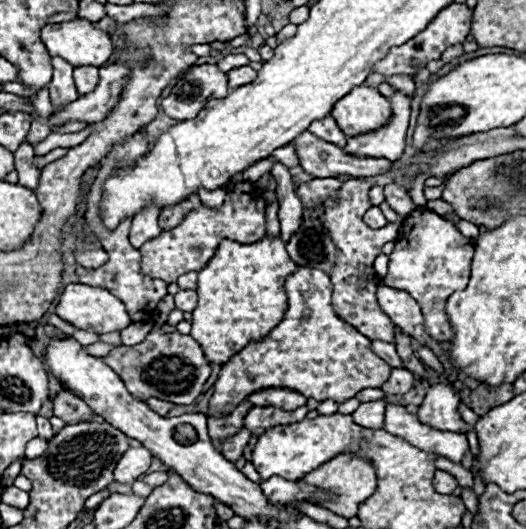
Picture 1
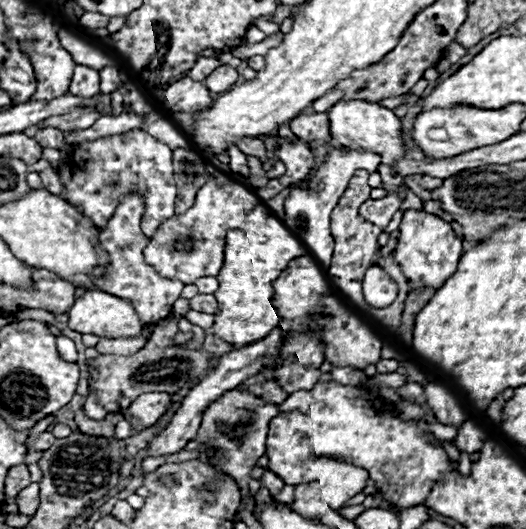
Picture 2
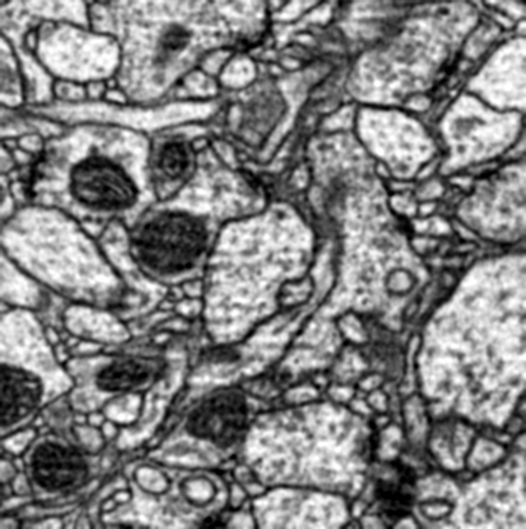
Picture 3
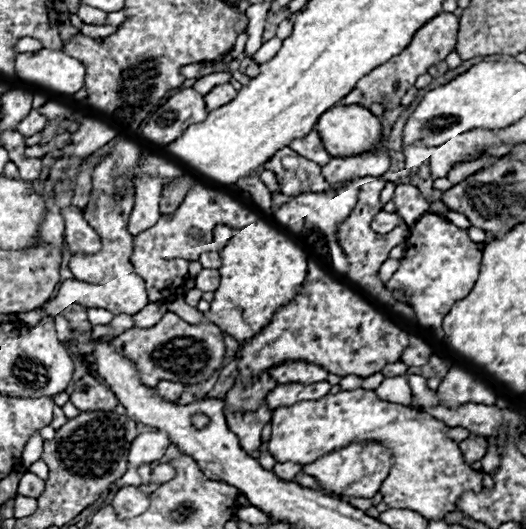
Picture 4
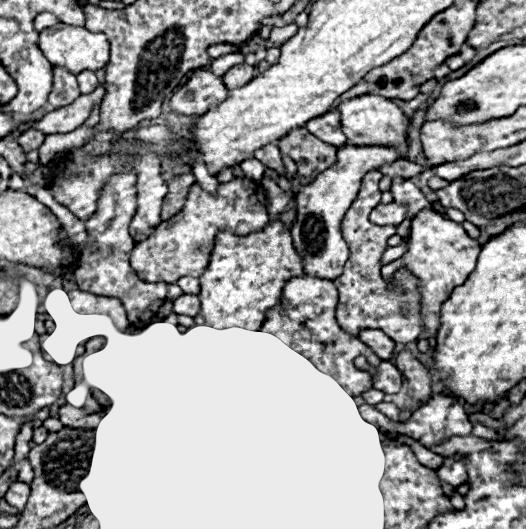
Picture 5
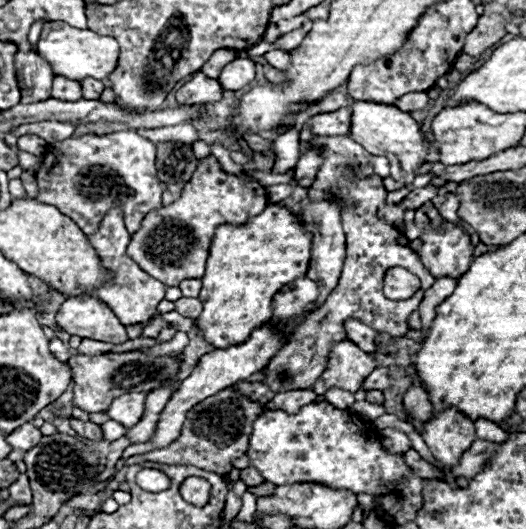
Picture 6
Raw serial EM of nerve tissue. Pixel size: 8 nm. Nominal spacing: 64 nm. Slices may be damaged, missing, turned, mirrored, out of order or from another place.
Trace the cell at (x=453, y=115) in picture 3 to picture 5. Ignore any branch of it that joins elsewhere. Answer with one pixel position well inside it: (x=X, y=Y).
(x=443, y=143)

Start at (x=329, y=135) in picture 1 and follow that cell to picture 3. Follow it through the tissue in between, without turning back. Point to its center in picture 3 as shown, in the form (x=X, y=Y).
(x=345, y=119)

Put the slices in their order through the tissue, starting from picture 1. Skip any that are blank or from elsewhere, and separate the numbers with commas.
1, 4, 5, 2, 6, 3

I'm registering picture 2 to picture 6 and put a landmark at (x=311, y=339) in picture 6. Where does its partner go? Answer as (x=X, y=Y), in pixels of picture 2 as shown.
(x=321, y=311)

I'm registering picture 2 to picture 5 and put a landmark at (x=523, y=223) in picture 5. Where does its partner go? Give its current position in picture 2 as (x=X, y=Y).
(x=511, y=221)

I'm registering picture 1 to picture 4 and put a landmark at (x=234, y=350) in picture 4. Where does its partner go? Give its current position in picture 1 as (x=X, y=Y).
(x=215, y=369)

